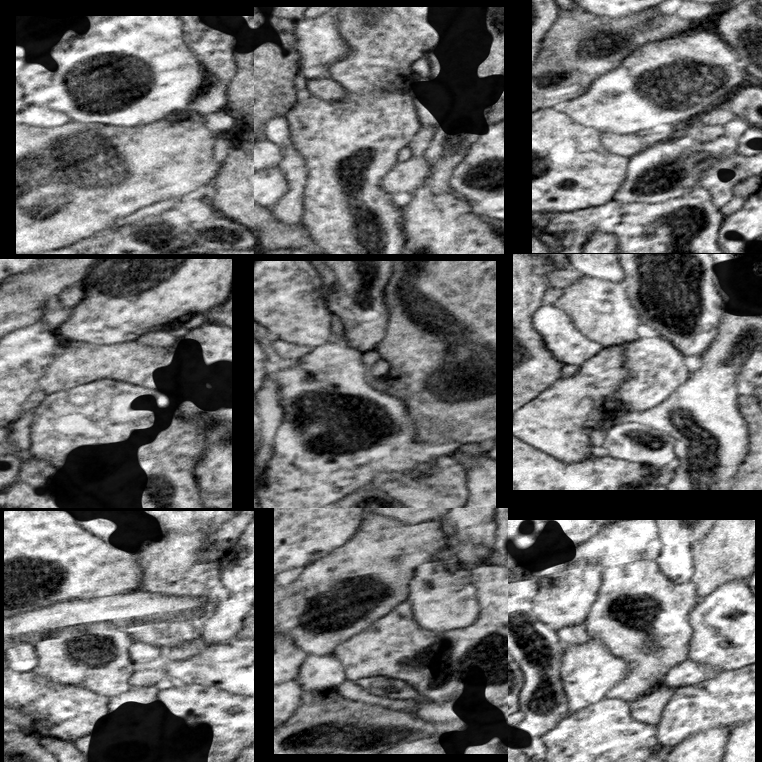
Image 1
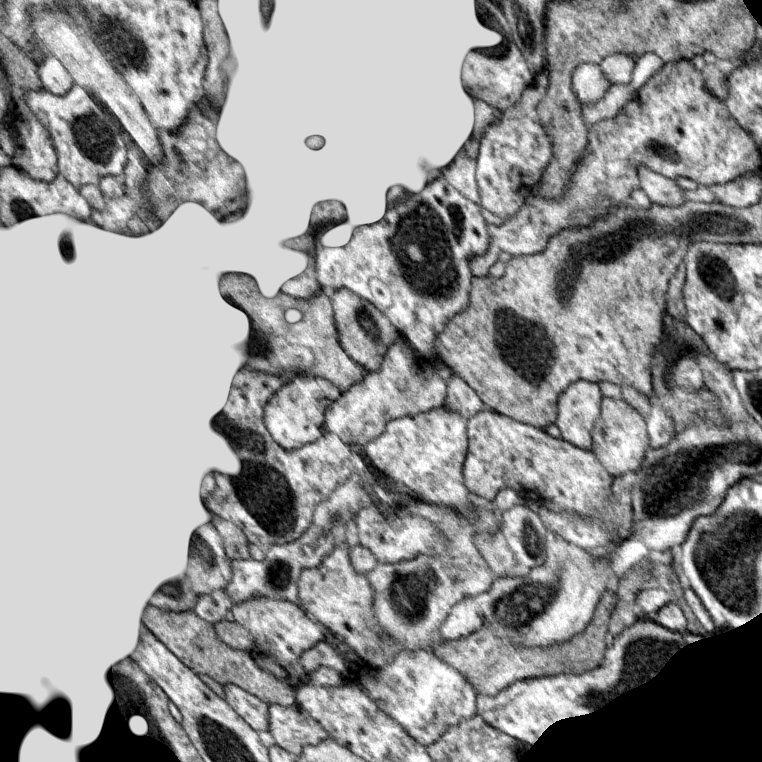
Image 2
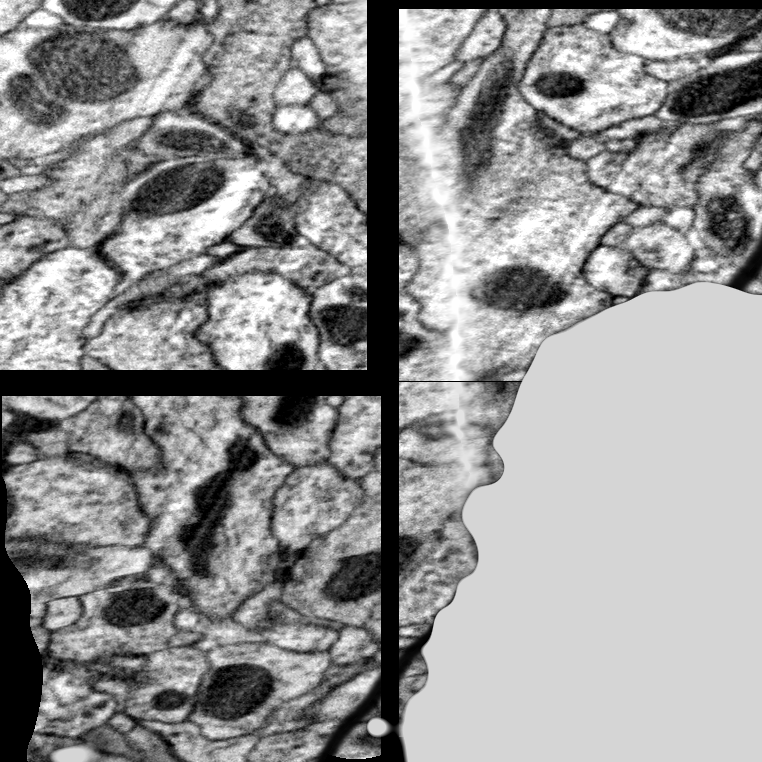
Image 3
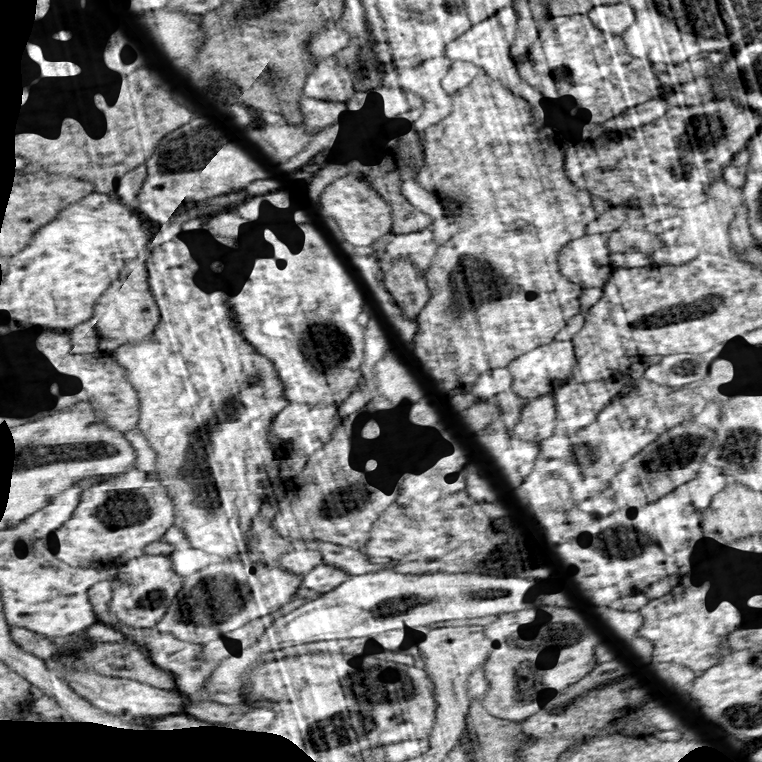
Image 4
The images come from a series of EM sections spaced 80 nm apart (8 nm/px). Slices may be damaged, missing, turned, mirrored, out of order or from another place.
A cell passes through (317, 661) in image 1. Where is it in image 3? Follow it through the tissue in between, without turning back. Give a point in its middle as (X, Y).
(356, 645)

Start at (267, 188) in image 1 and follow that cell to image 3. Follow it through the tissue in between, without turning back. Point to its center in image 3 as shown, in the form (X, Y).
(299, 119)

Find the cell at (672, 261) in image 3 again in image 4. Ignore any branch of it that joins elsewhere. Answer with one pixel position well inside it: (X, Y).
(627, 238)

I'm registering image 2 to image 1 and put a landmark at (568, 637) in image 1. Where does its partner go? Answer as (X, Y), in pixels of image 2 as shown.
(349, 559)

